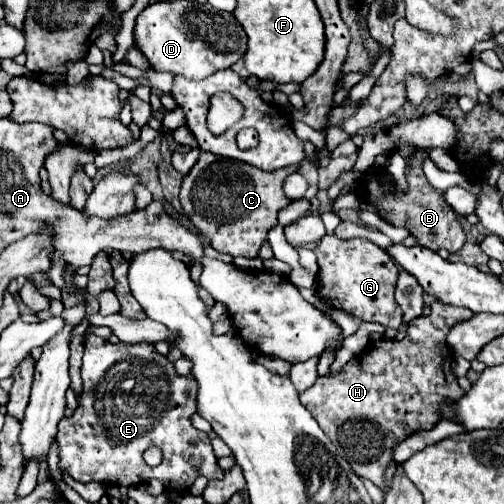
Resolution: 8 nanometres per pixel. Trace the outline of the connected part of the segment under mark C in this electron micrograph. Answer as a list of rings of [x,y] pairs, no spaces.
[[[202,152],[196,166],[182,180],[182,210],[200,230],[200,234],[212,242],[214,250],[230,256],[256,258],[268,230],[278,224],[278,212],[290,204],[288,198],[284,198],[282,182],[288,178],[288,174],[298,172],[298,166],[300,164],[264,172],[232,158]]]

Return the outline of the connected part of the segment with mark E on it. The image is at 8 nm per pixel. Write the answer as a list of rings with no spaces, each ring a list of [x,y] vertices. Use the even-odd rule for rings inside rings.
[[[90,336],[86,338],[86,348],[84,348],[84,360],[82,360],[82,380],[84,380],[84,398],[78,400],[78,410],[70,416],[70,418],[62,418],[60,420],[60,426],[58,426],[58,444],[60,444],[60,464],[58,468],[60,470],[66,470],[74,480],[78,482],[102,482],[106,486],[134,486],[140,485],[142,482],[148,482],[152,478],[160,480],[166,488],[190,488],[194,484],[194,480],[198,476],[206,476],[206,478],[224,478],[224,470],[218,466],[216,462],[216,456],[212,452],[212,446],[210,446],[210,438],[204,434],[204,432],[198,432],[192,424],[190,424],[190,416],[196,412],[196,382],[192,382],[192,378],[188,376],[178,376],[176,370],[174,370],[174,364],[166,358],[166,356],[160,356],[152,344],[112,344],[112,342],[106,342],[98,336]],[[150,446],[158,446],[162,450],[162,464],[158,468],[152,468],[148,466],[144,460],[142,460],[142,454],[146,448]]]

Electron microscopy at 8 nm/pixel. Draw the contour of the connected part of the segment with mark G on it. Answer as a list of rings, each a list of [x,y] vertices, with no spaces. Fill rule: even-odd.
[[[324,236],[314,248],[318,256],[318,294],[330,306],[346,310],[360,320],[378,322],[386,328],[402,326],[402,310],[394,300],[394,288],[398,278],[398,268],[392,258],[366,238],[340,240],[336,236]]]

